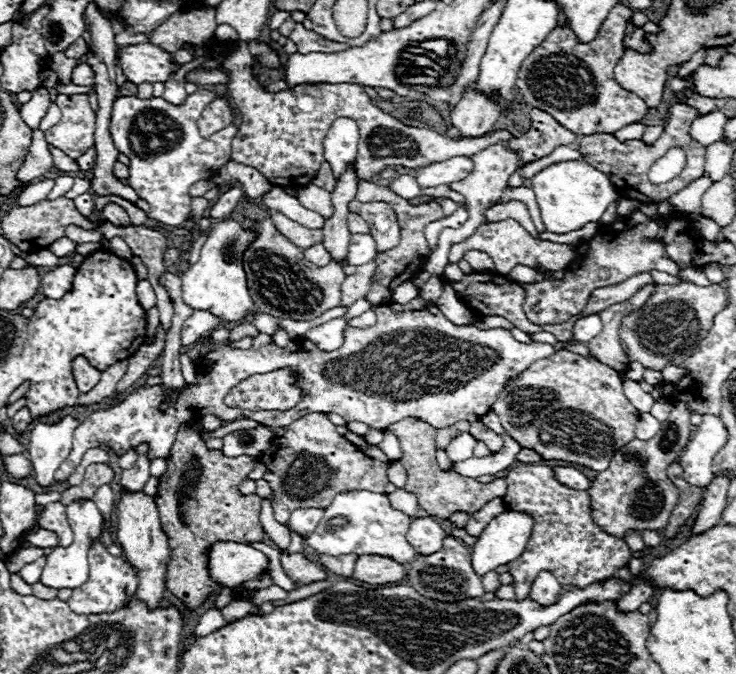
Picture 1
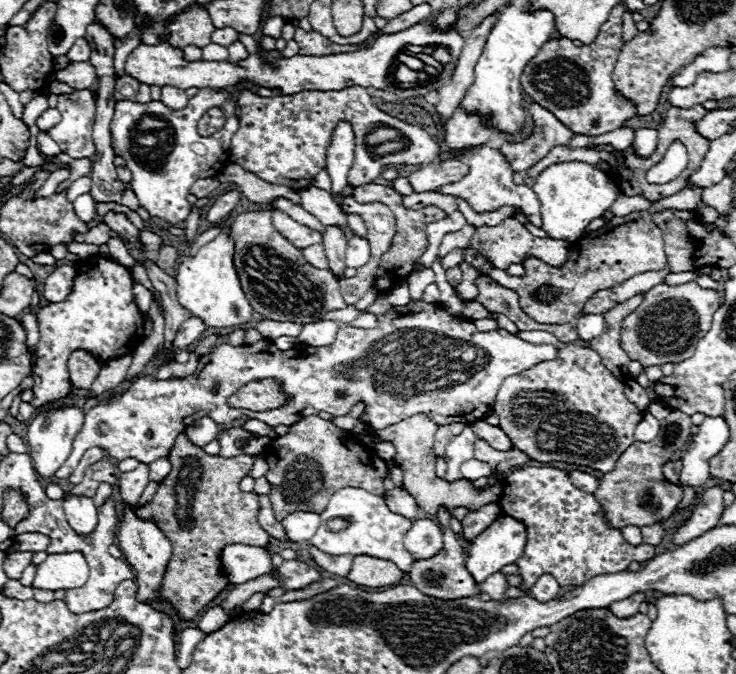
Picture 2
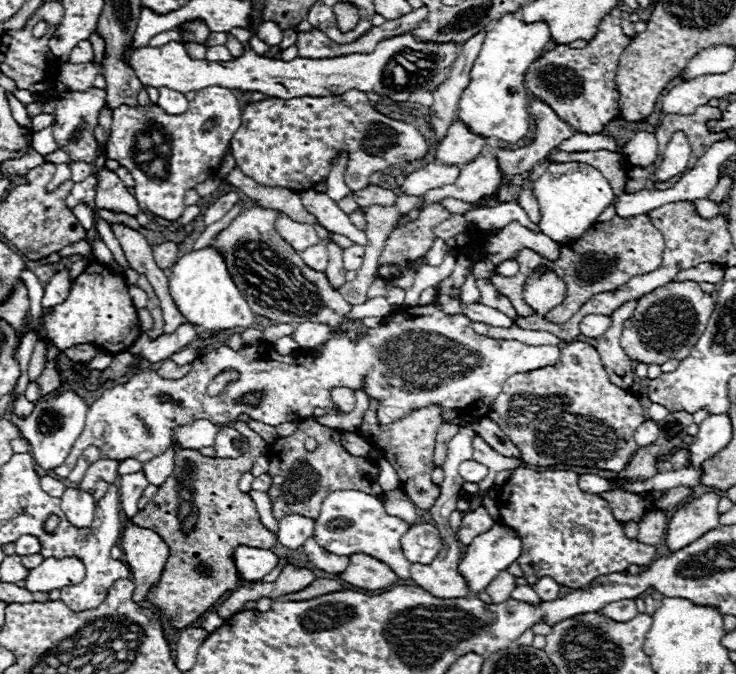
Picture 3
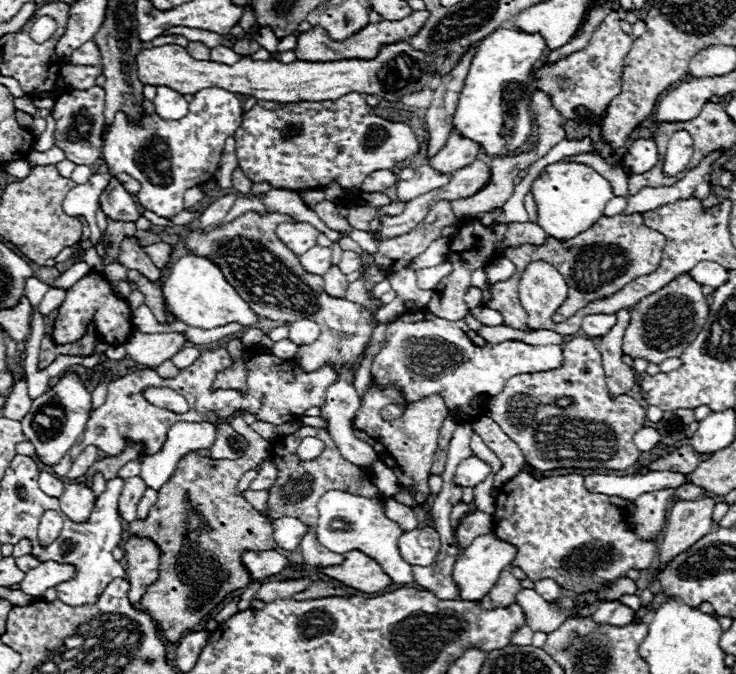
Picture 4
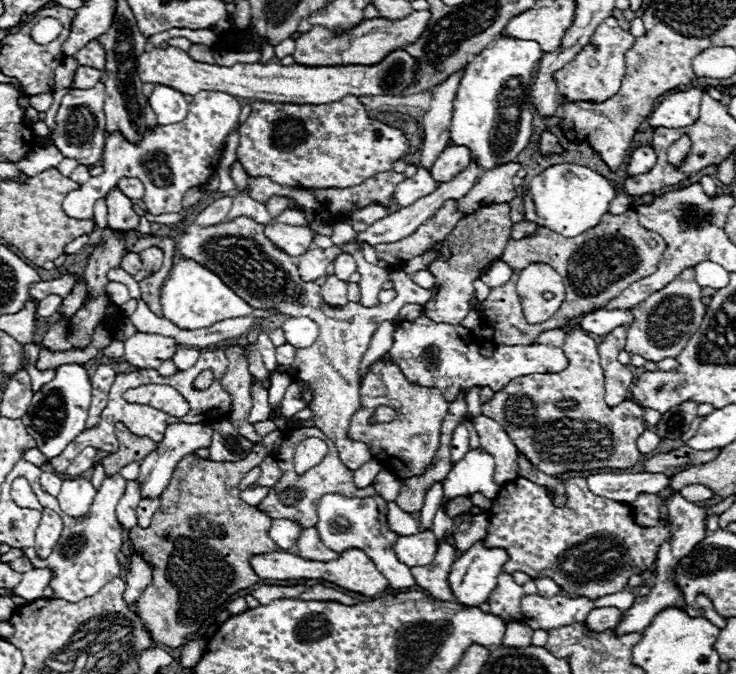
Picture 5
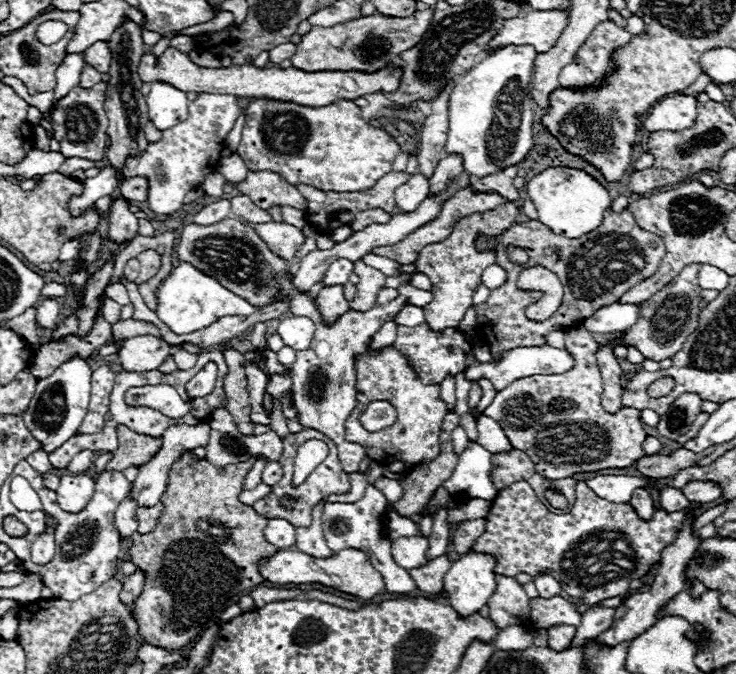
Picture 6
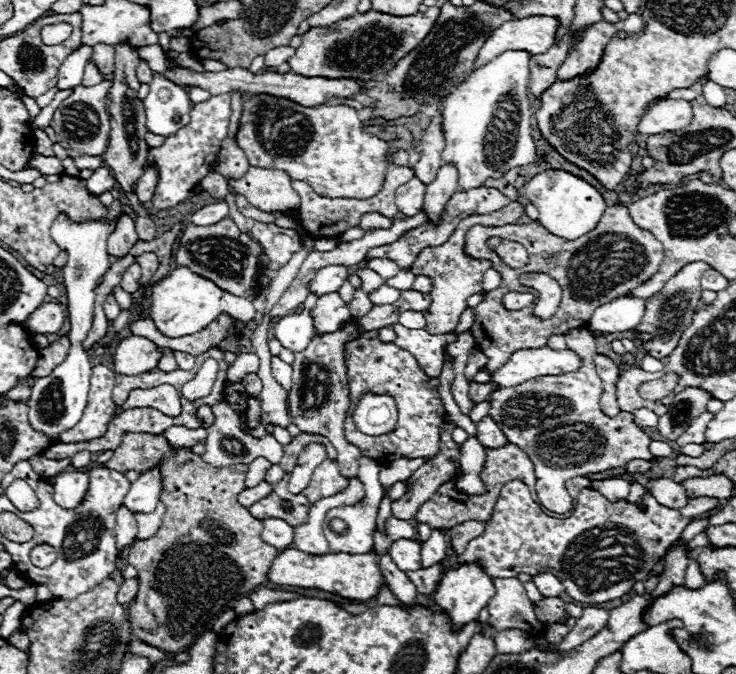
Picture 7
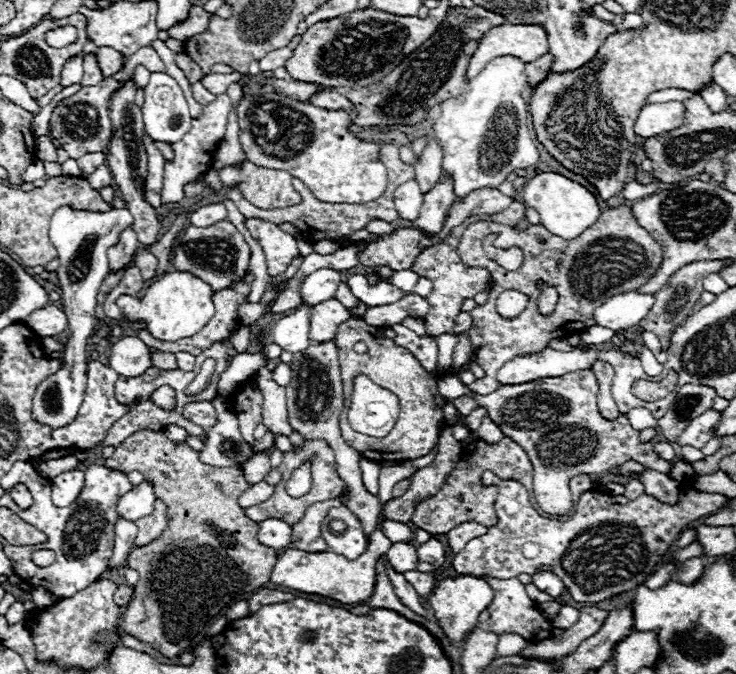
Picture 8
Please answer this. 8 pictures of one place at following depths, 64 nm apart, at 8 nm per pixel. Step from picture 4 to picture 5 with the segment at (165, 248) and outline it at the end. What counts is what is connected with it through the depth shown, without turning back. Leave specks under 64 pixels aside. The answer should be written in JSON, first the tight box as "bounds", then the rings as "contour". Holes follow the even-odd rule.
{"bounds":[134,246,164,282],"contour":[[[152,246],[152,248],[146,248],[144,252],[140,252],[140,258],[144,262],[144,268],[140,268],[140,272],[134,276],[138,282],[142,282],[144,278],[148,278],[154,272],[158,272],[158,268],[162,266],[162,258],[164,256],[162,256],[162,250],[160,248]]]}

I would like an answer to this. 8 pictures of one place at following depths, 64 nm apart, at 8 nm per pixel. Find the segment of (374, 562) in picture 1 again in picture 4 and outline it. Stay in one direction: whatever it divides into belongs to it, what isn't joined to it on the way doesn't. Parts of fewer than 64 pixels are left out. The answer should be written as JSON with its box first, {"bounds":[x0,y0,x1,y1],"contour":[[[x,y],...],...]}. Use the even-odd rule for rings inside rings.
{"bounds":[316,550,392,594],"contour":[[[352,550],[352,552],[344,554],[344,562],[338,566],[326,566],[326,568],[318,566],[316,570],[350,586],[350,588],[366,592],[366,594],[380,592],[386,586],[390,586],[390,582],[392,582],[382,572],[382,568],[360,550]]]}

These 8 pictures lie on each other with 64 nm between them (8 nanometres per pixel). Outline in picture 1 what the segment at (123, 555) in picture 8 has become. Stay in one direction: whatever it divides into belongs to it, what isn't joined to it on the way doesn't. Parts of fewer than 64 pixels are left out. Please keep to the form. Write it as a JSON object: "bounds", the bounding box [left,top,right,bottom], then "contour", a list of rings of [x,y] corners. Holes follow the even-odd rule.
{"bounds":[120,446,150,492],"contour":[[[140,446],[138,452],[140,452],[138,462],[130,470],[122,470],[122,474],[120,474],[120,484],[122,484],[122,488],[126,492],[142,490],[146,480],[150,478],[150,460],[144,456],[146,454],[146,446]]]}

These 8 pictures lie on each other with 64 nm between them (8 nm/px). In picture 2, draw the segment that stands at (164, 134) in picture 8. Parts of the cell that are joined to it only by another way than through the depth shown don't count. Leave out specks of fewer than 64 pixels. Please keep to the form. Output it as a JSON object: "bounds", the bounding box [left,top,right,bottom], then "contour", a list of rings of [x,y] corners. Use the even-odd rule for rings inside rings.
{"bounds":[160,86,186,110],"contour":[[[164,86],[162,88],[162,98],[160,102],[172,110],[180,110],[180,108],[186,108],[186,94],[184,90],[178,90],[178,88],[172,88],[172,86]]]}

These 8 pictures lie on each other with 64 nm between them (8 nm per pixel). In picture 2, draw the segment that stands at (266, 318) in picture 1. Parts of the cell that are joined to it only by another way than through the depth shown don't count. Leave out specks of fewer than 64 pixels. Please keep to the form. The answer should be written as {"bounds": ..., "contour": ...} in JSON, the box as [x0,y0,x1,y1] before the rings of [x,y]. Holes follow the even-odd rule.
{"bounds":[258,320,302,340],"contour":[[[264,320],[258,324],[258,330],[262,332],[264,338],[274,340],[280,336],[298,336],[298,332],[302,330],[302,324],[292,324],[292,322],[274,322],[274,320]]]}

